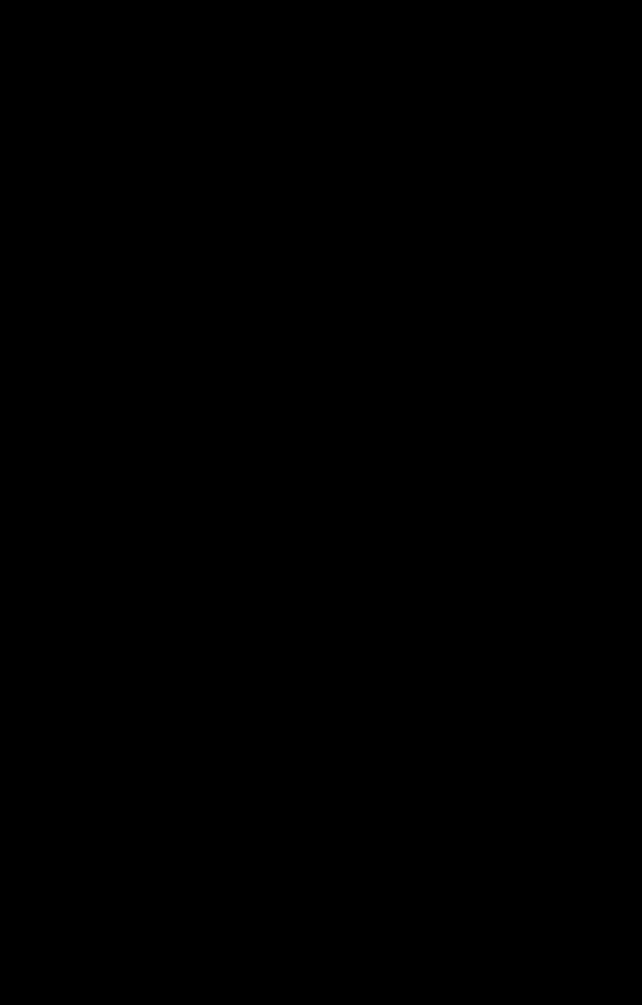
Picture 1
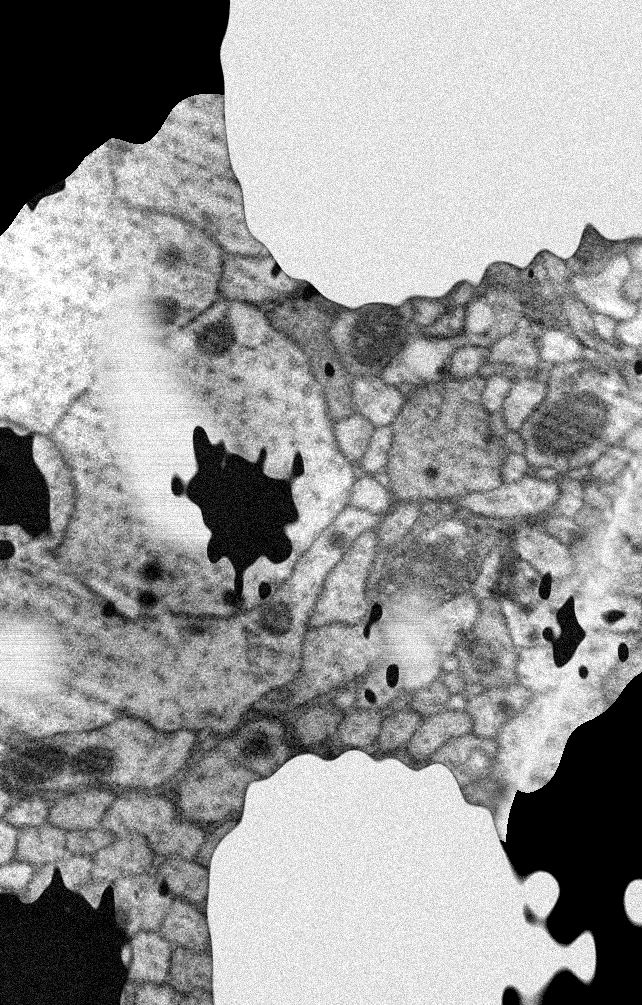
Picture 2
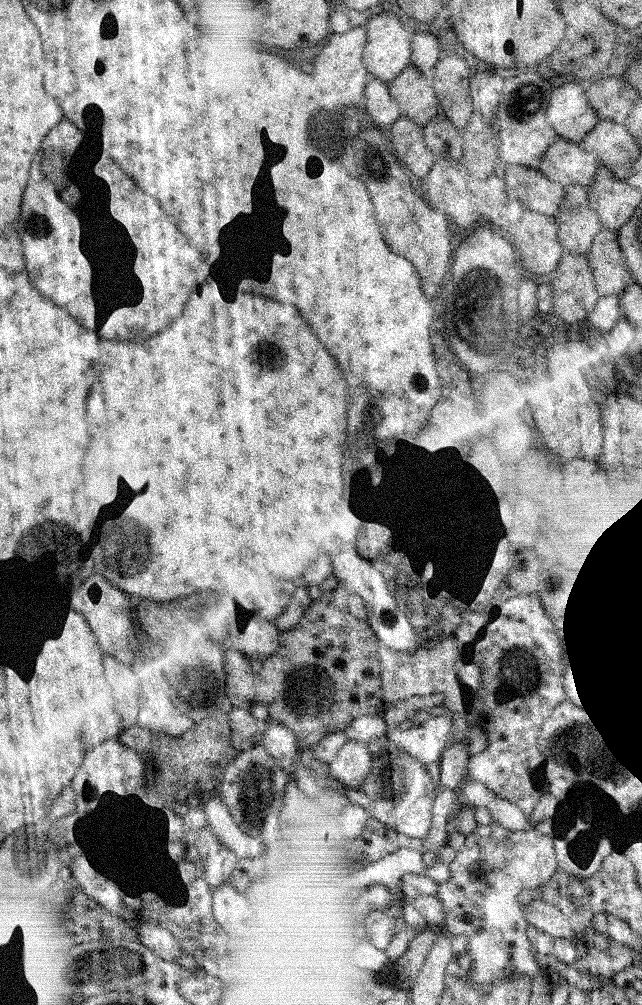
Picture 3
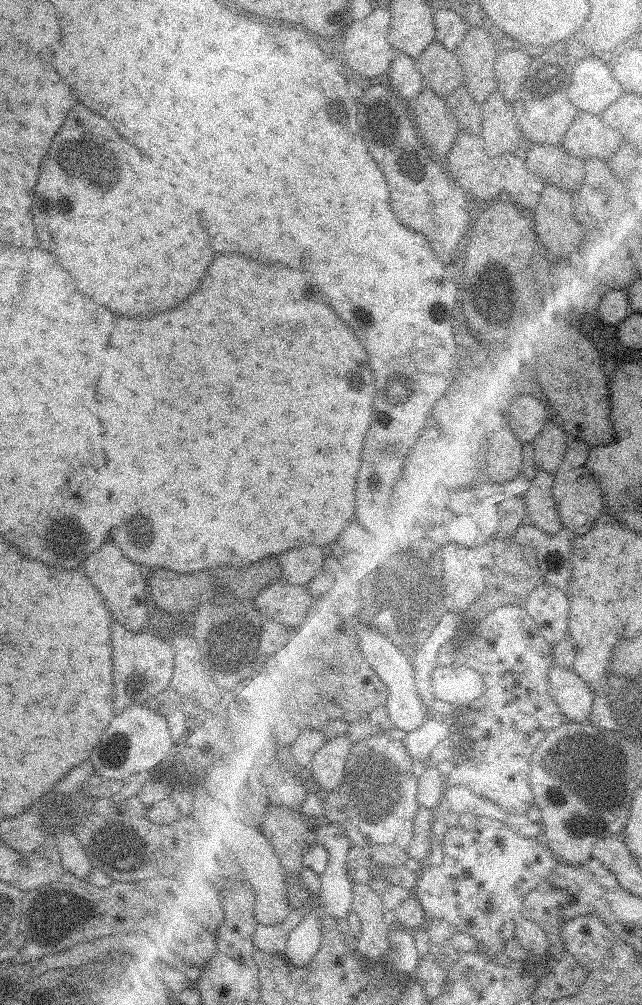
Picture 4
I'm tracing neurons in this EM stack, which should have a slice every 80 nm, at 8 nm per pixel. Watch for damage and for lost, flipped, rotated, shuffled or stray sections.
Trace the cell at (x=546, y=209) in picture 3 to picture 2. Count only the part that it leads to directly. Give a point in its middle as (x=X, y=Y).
(x=181, y=876)

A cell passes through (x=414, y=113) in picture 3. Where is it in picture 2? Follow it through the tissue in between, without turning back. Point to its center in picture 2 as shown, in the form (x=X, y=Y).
(x=41, y=844)

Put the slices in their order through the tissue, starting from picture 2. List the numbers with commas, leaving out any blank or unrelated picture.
2, 4, 3

